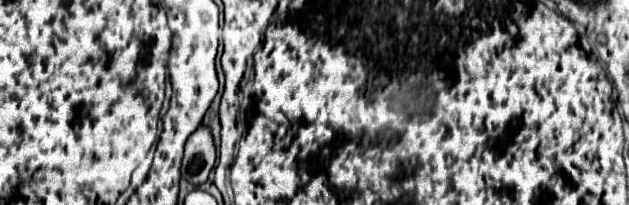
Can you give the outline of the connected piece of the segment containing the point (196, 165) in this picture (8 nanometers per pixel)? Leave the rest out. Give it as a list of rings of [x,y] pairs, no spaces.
[[[199,126],[185,144],[181,176],[191,184],[203,184],[215,164],[215,142],[209,126]]]

